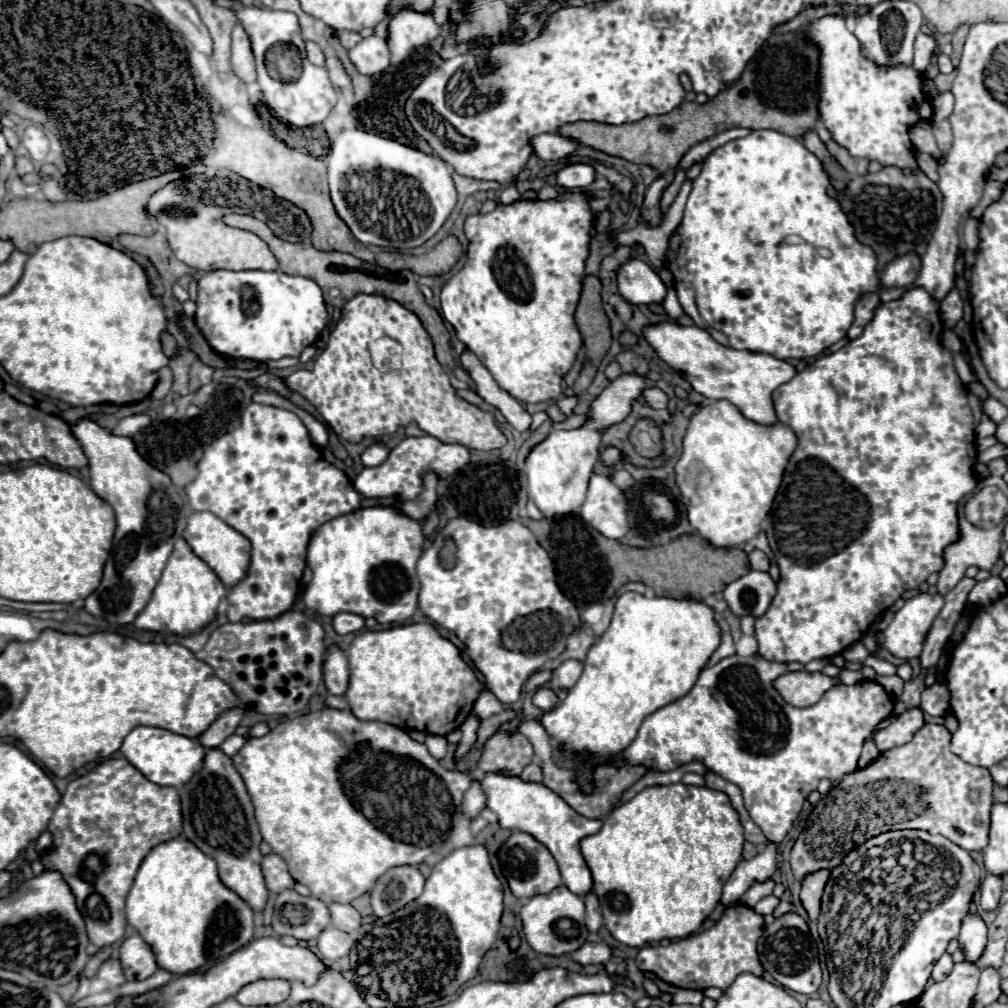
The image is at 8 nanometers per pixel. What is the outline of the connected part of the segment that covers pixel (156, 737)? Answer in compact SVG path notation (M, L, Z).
M136 726L126 738L120 748L124 758L136 766L150 782L162 784L162 786L182 786L186 784L204 762L206 748L196 738L186 738L180 734L174 734L170 730L162 728L148 728L148 726Z

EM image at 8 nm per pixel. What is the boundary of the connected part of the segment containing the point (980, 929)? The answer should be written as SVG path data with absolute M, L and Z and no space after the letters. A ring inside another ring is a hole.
M968 914L964 918L958 942L964 952L964 958L968 962L978 962L986 948L986 924L978 914Z

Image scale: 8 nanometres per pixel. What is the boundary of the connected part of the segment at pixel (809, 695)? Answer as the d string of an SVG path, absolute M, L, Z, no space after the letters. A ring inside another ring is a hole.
M786 672L774 680L774 688L780 692L780 696L798 708L812 706L824 696L828 688L834 684L840 684L836 678L824 676L822 672Z

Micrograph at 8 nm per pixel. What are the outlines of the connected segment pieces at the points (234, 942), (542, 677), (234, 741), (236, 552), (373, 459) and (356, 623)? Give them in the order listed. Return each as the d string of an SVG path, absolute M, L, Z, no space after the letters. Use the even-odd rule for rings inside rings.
M184 838L158 844L142 860L126 898L126 916L152 948L158 968L178 976L212 966L254 938L250 904L226 888L216 872L216 862Z
M551 670L539 671L533 674L526 682L524 690L526 692L534 692L539 687L543 686L552 676Z
M232 734L232 736L228 736L224 742L222 742L222 750L228 754L228 756L234 756L242 746L244 746L244 736L238 736L238 734Z
M192 512L188 516L188 526L184 530L184 538L192 546L194 554L200 556L218 574L218 578L222 580L222 584L226 588L232 588L240 580L244 580L246 570L250 566L250 540L244 534L230 528L226 522L222 522L212 512Z
M376 442L376 444L372 444L370 448L364 450L364 454L362 454L362 464L364 464L364 466L378 466L378 464L382 464L382 462L388 458L388 454L390 454L388 446L382 444L382 442Z
M340 612L334 616L334 630L338 634L350 634L364 628L364 618L350 612Z

